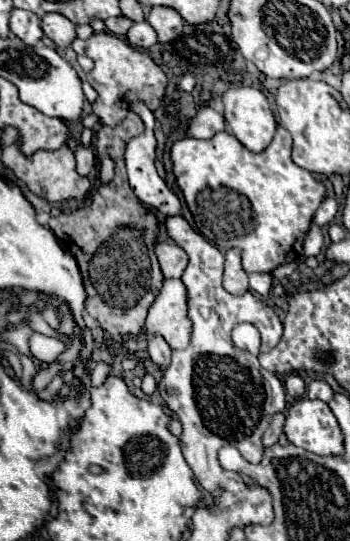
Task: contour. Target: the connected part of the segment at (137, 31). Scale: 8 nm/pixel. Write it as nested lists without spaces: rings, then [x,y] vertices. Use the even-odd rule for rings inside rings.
[[[141,21],[141,23],[135,23],[129,33],[127,33],[127,39],[131,45],[135,47],[141,47],[141,49],[149,49],[157,43],[157,33],[155,29],[151,29],[151,25],[147,21]]]

